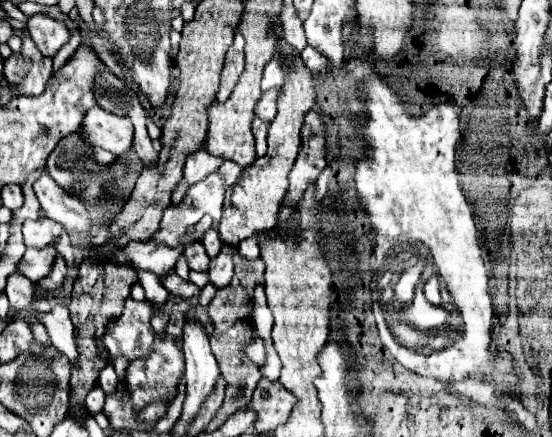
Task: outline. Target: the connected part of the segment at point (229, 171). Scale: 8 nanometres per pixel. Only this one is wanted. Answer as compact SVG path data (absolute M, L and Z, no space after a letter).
M226 160L226 162L222 164L222 168L220 168L220 174L222 174L222 178L224 178L224 186L232 186L232 184L236 182L236 178L240 176L240 170L242 170L242 166L240 166L238 162Z

